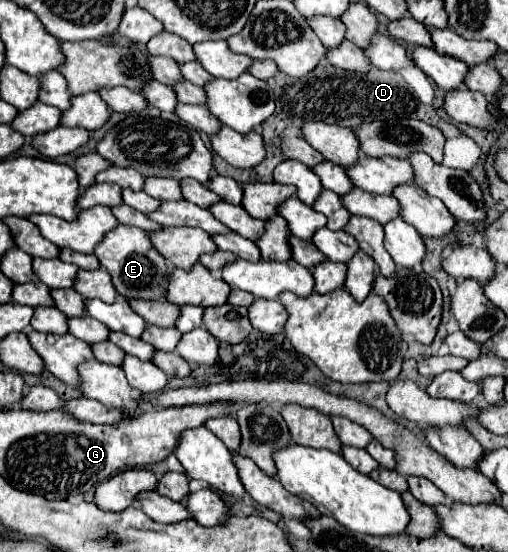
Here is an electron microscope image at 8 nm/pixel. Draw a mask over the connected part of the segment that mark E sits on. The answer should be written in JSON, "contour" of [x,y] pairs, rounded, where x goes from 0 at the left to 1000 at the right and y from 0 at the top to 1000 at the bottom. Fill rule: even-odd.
{"contour":[[[230,408],[226,418],[211,422],[195,447],[187,447],[187,466],[195,476],[215,491],[222,516],[234,534],[258,538],[258,542],[313,542],[325,545],[325,520],[329,520],[329,498],[333,480],[325,469],[301,451],[289,422],[270,411]]]}

